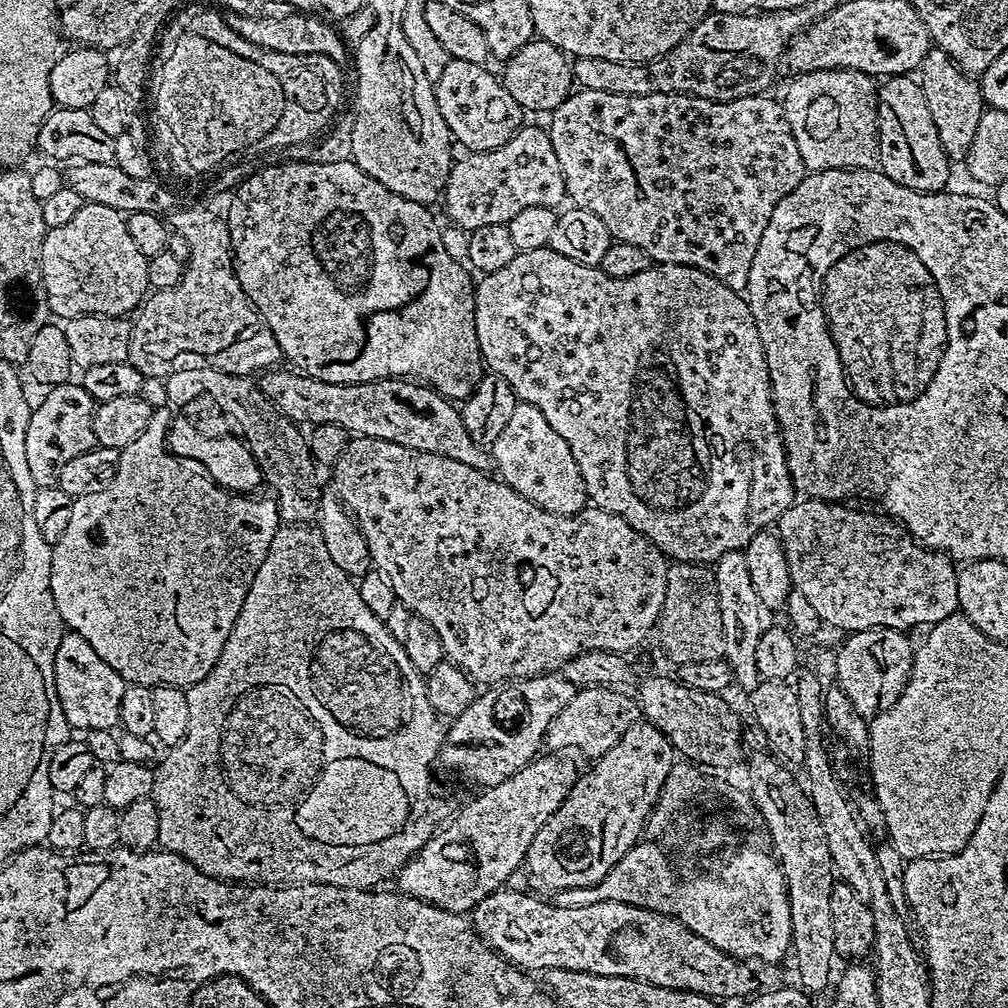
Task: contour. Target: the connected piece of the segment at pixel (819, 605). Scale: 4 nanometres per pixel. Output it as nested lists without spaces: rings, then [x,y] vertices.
[[[808,499],[812,500],[790,505],[774,528],[784,547],[793,587],[806,594],[821,621],[833,620],[836,624],[845,624],[848,630],[883,627],[909,630],[915,624],[937,624],[957,611],[958,568],[951,556],[917,542],[912,532],[891,515],[859,512],[856,508],[847,508],[844,502]]]

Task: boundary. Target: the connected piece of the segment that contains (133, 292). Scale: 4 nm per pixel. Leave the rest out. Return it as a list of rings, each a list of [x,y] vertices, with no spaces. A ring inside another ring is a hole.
[[[81,203],[80,208],[67,220],[57,226],[57,228],[48,228],[44,233],[44,238],[40,242],[38,249],[38,284],[44,287],[44,292],[48,295],[48,304],[54,311],[60,315],[60,318],[69,316],[82,316],[85,314],[101,314],[115,317],[121,317],[122,312],[131,314],[139,306],[146,293],[149,291],[148,282],[148,264],[146,258],[138,250],[138,246],[134,246],[134,242],[130,239],[130,230],[126,230],[126,219],[121,213],[114,211],[110,206],[102,206],[101,204]]]

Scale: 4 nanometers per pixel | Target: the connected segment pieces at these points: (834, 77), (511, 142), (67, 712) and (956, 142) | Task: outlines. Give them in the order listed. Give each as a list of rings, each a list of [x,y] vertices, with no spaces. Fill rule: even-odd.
[[[826,68],[819,70],[808,70],[793,82],[788,88],[788,93],[782,96],[784,116],[788,119],[790,130],[794,134],[794,142],[798,142],[798,154],[804,159],[804,167],[808,170],[819,170],[822,168],[863,168],[869,163],[868,159],[877,155],[876,147],[876,94],[878,84],[873,77],[866,72],[856,72],[853,68]]]
[[[528,123],[497,148],[468,152],[461,160],[459,157],[448,172],[442,191],[442,205],[452,219],[449,221],[465,230],[505,223],[515,212],[530,205],[555,209],[565,203],[563,200],[566,193],[558,154],[554,154],[547,131]]]
[[[64,630],[64,633],[56,640],[56,645],[51,645],[50,656],[52,652],[52,676],[50,672],[50,692],[60,703],[60,708],[64,711],[64,716],[80,730],[87,730],[93,727],[94,722],[99,716],[109,715],[110,705],[114,700],[114,688],[112,692],[112,680],[114,681],[114,673],[110,666],[106,666],[106,662],[102,662],[102,658],[98,658],[98,654],[94,654],[94,650],[90,650],[90,644],[84,638],[79,636],[77,632]]]
[[[929,47],[918,69],[918,83],[924,92],[926,106],[930,106],[930,118],[934,118],[934,130],[938,130],[938,142],[953,161],[963,161],[972,148],[978,132],[978,122],[986,111],[980,85],[969,73],[952,61],[946,50]]]

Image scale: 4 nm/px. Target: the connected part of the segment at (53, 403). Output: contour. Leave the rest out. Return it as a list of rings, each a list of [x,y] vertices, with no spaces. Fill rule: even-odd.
[[[56,382],[47,389],[48,392],[32,408],[28,421],[24,424],[24,464],[28,467],[28,476],[36,482],[48,482],[53,479],[54,473],[61,460],[77,453],[93,451],[94,441],[90,435],[89,425],[86,423],[86,414],[91,413],[94,407],[94,397],[87,393],[77,382],[64,384]]]

